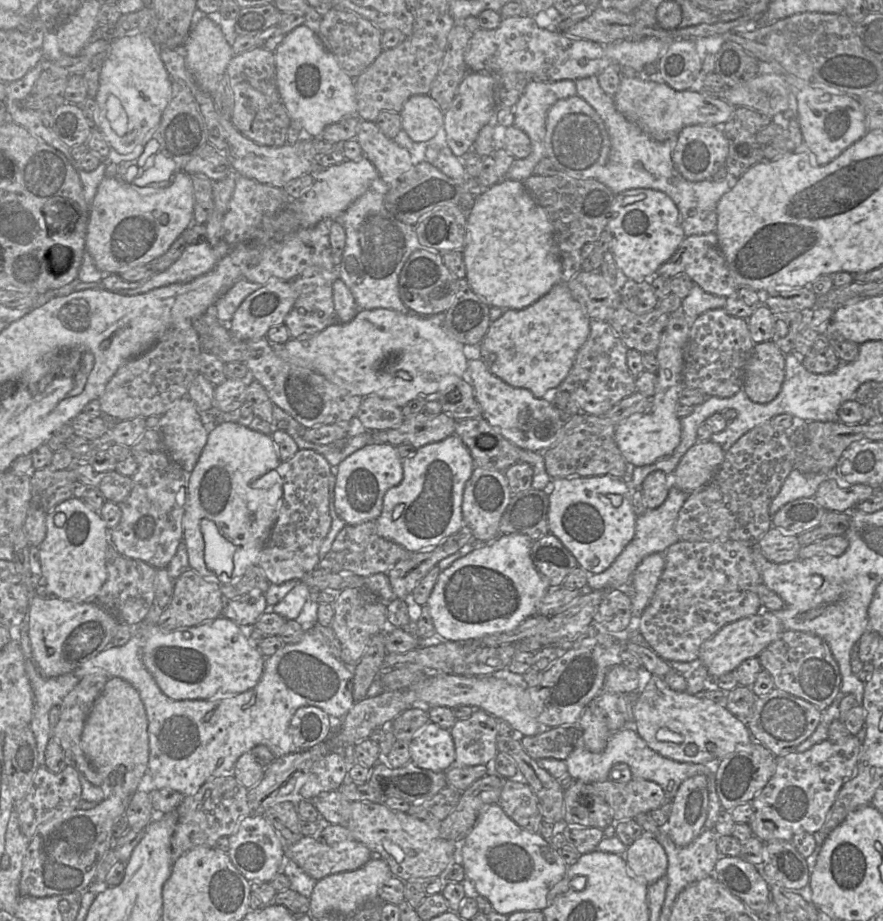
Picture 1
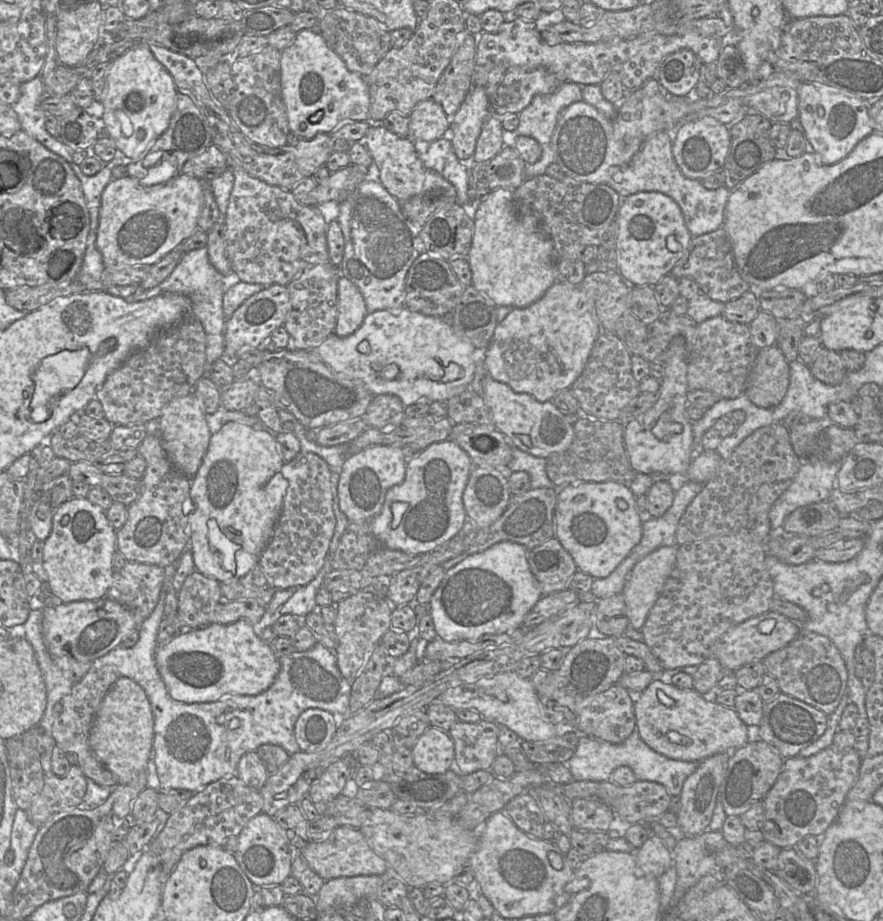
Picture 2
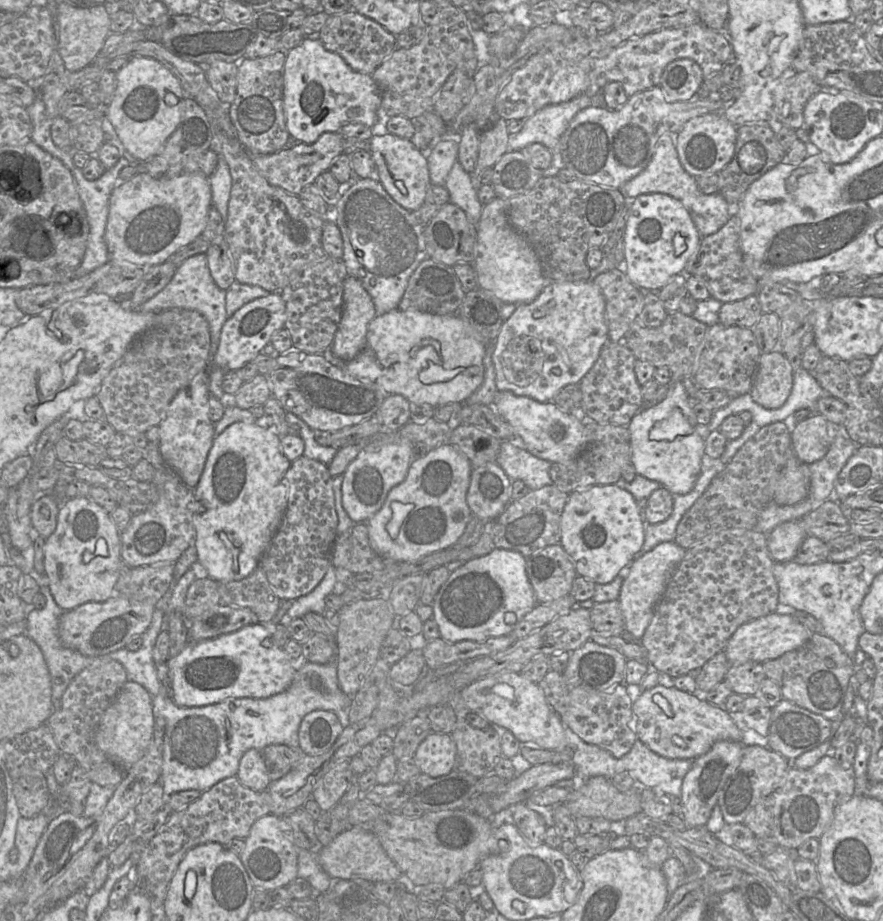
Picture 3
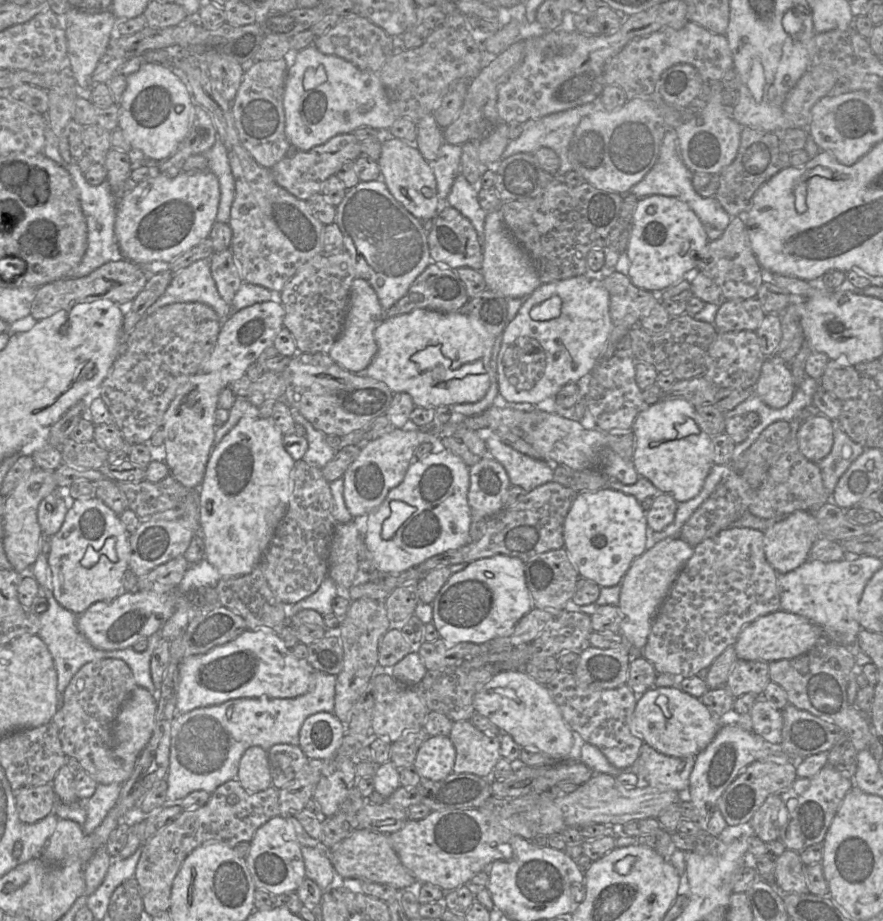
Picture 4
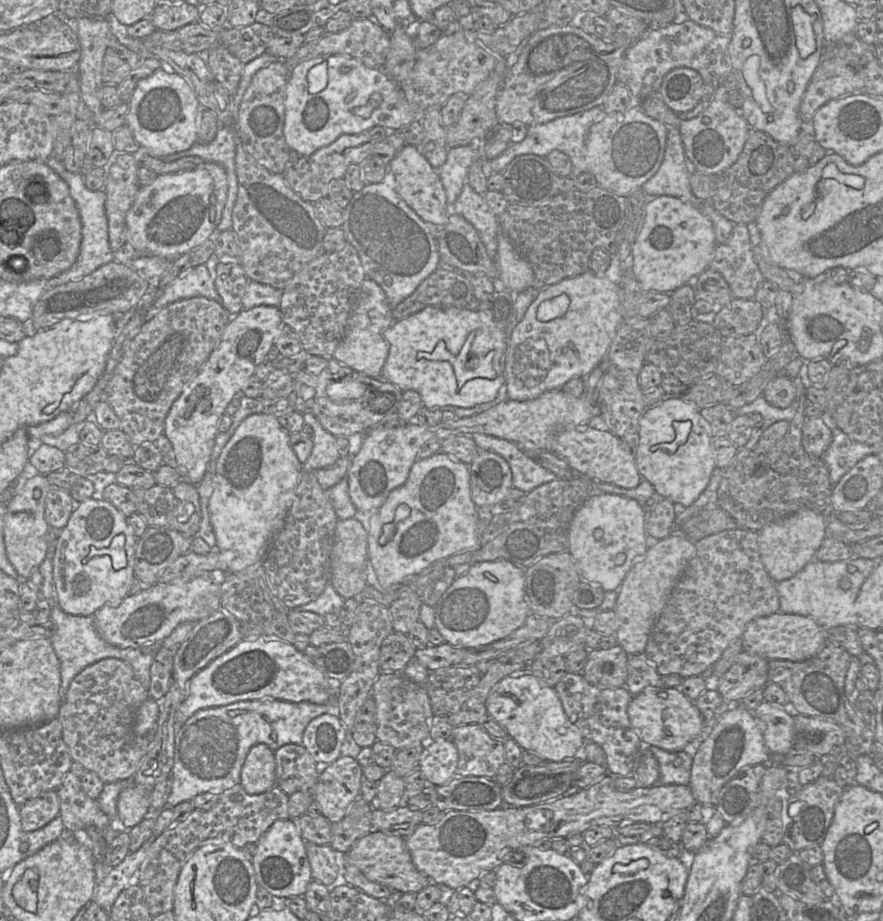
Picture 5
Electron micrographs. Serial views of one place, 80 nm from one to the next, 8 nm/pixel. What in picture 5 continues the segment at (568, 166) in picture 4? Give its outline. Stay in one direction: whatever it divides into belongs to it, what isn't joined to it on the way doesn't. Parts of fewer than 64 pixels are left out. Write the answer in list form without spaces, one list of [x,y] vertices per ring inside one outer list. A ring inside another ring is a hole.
[[[602,105],[574,115],[560,117],[547,123],[527,126],[525,139],[519,143],[511,143],[501,155],[489,160],[490,167],[494,173],[500,173],[515,157],[521,155],[537,155],[546,158],[551,151],[559,150],[566,154],[572,162],[570,177],[575,178],[582,173],[587,173],[585,140],[591,126],[602,121],[605,116],[606,113]]]

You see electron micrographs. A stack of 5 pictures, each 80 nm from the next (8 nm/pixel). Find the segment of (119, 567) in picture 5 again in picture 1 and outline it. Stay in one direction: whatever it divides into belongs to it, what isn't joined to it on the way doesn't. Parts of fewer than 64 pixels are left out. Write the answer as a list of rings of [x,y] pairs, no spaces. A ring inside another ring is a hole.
[[[72,497],[59,503],[46,514],[47,533],[39,545],[39,554],[43,578],[39,585],[46,585],[49,592],[62,600],[72,602],[91,601],[107,578],[107,533],[109,530],[100,514],[89,508],[81,499]]]

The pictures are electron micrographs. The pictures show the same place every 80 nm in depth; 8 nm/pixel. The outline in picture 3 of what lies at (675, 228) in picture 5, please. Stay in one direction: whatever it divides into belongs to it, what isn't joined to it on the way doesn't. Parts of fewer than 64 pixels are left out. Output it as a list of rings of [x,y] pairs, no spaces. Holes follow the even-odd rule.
[[[642,194],[630,204],[624,235],[625,275],[640,290],[659,291],[677,274],[684,272],[689,258],[698,250],[702,236],[683,204],[666,194]]]

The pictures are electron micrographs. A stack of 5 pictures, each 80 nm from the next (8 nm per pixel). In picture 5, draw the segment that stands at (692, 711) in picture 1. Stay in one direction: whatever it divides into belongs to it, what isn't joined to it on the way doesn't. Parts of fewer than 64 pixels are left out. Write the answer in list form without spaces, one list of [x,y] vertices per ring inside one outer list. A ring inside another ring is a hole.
[[[646,687],[632,697],[627,712],[645,746],[656,746],[669,752],[680,752],[686,747],[694,749],[703,727],[700,710],[679,688]]]

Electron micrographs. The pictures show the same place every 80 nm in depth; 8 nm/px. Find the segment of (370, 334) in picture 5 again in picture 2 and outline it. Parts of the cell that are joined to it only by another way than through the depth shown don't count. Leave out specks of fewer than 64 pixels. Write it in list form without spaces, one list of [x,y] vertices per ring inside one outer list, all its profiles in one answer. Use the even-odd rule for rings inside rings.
[[[347,278],[338,279],[337,321],[334,334],[347,337],[354,333],[368,314],[359,289]]]

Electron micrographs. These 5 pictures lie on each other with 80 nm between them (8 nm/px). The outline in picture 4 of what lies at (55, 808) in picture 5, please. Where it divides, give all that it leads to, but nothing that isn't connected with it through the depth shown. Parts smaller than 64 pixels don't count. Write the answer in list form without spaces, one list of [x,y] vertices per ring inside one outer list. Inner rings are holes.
[[[51,783],[24,787],[14,792],[21,822],[36,823],[54,811],[56,793]]]

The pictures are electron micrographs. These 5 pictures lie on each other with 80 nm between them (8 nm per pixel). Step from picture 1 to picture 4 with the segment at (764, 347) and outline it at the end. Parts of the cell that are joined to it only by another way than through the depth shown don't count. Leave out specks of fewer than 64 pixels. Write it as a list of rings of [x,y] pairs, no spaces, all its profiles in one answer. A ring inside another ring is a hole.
[[[776,355],[766,357],[754,393],[769,407],[779,409],[791,401],[795,390],[789,365]]]

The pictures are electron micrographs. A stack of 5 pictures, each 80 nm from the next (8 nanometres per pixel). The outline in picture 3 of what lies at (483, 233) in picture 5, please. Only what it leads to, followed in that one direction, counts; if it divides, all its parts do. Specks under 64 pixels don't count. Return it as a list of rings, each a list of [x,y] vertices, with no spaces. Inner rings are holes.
[[[458,161],[452,166],[445,187],[449,192],[450,202],[461,208],[476,228],[483,207],[478,200],[477,191],[471,185],[470,174],[464,171]]]

